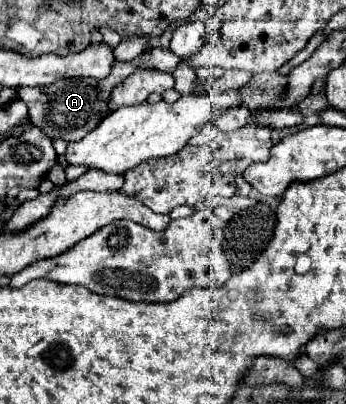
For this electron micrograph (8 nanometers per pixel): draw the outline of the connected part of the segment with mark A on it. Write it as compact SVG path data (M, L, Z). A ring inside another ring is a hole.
M151 48L137 58L129 62L115 62L111 68L111 74L107 80L97 78L63 78L49 86L23 86L19 90L19 98L29 108L29 120L33 126L37 126L47 138L57 140L63 138L67 142L77 142L83 136L87 136L99 122L109 114L109 96L117 84L121 84L129 74L133 74L137 68L157 68L165 72L173 72L179 64L179 58L171 50L163 48Z

